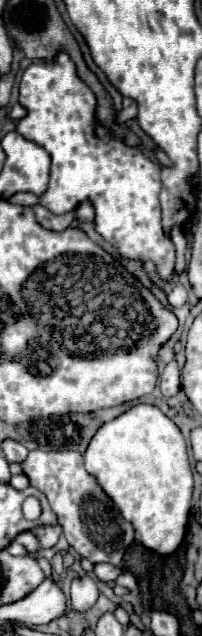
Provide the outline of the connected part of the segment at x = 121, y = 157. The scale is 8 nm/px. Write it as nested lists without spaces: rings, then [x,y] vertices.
[[[58,53],[52,61],[32,63],[20,81],[20,99],[18,103],[26,109],[26,115],[16,123],[16,133],[20,133],[26,141],[32,141],[48,151],[52,157],[50,169],[50,183],[46,193],[42,195],[42,205],[48,207],[54,215],[64,215],[74,211],[82,203],[92,203],[96,209],[94,225],[96,231],[108,241],[120,257],[132,261],[154,261],[156,273],[162,281],[170,281],[176,271],[176,249],[170,237],[164,233],[162,227],[162,209],[158,203],[158,195],[162,189],[160,181],[160,165],[148,159],[140,149],[128,147],[122,139],[112,135],[106,127],[96,125],[96,95],[92,89],[78,77],[74,61],[66,53]]]

